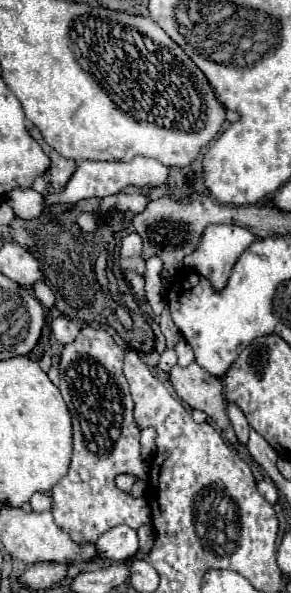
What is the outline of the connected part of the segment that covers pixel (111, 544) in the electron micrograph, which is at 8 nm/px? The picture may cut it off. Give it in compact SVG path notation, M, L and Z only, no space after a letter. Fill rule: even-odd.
M116 525L100 535L100 539L96 541L96 549L98 559L124 561L138 551L138 535L128 525Z

